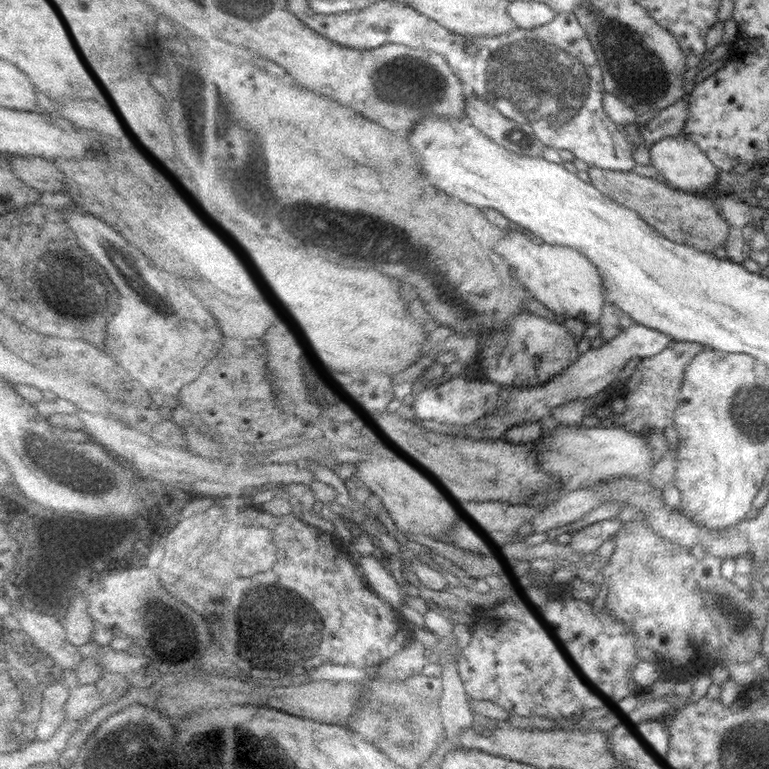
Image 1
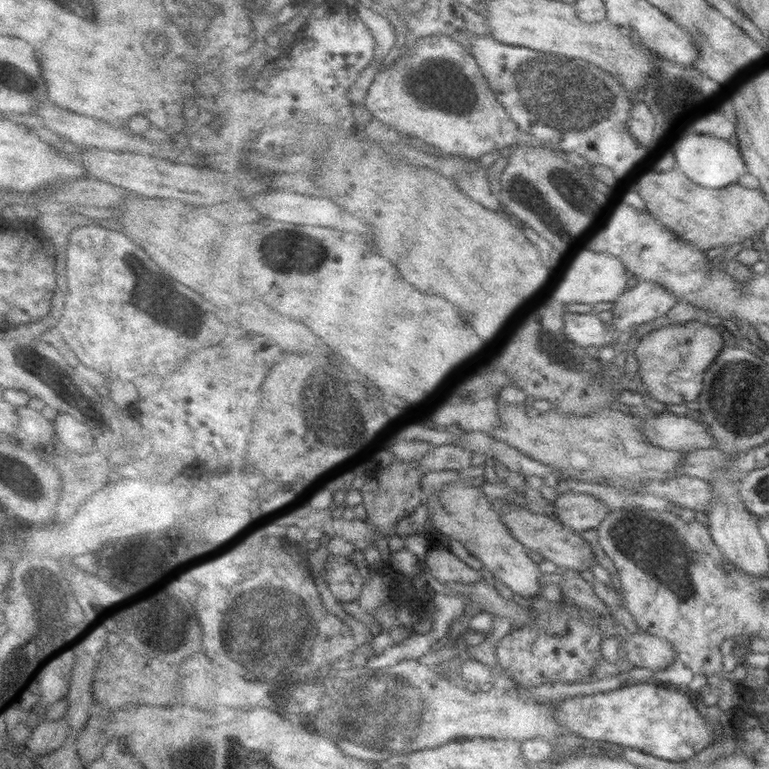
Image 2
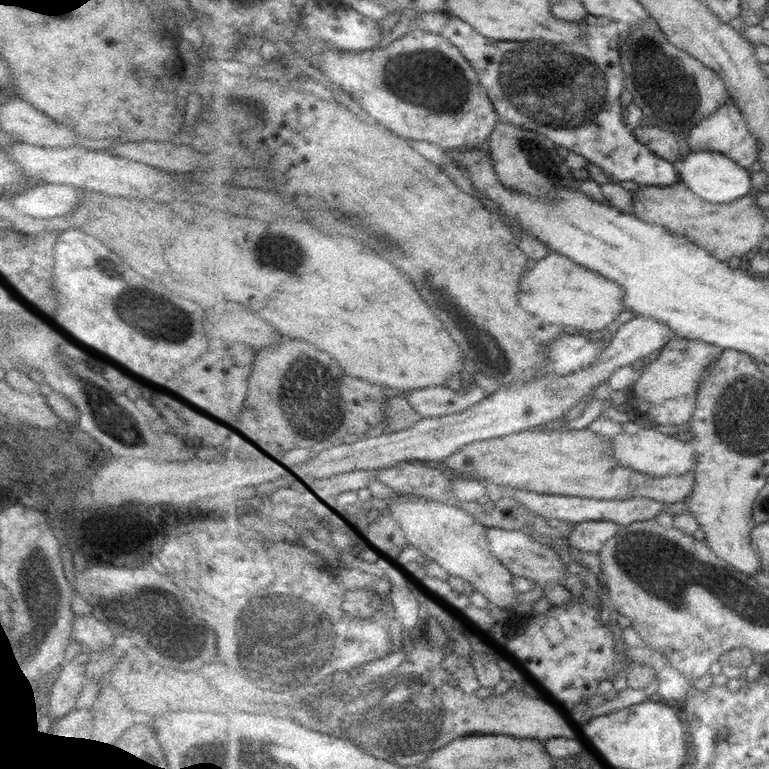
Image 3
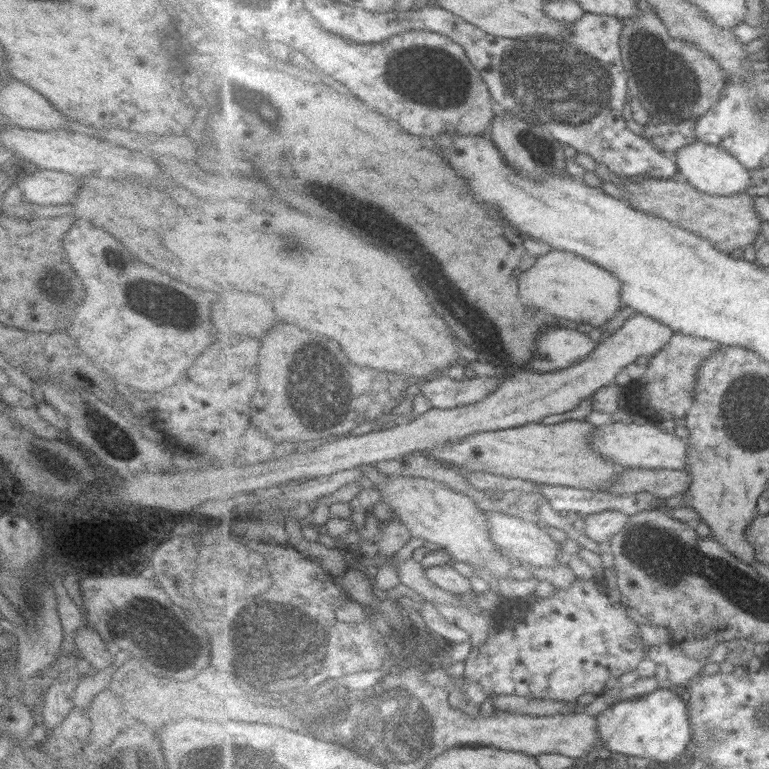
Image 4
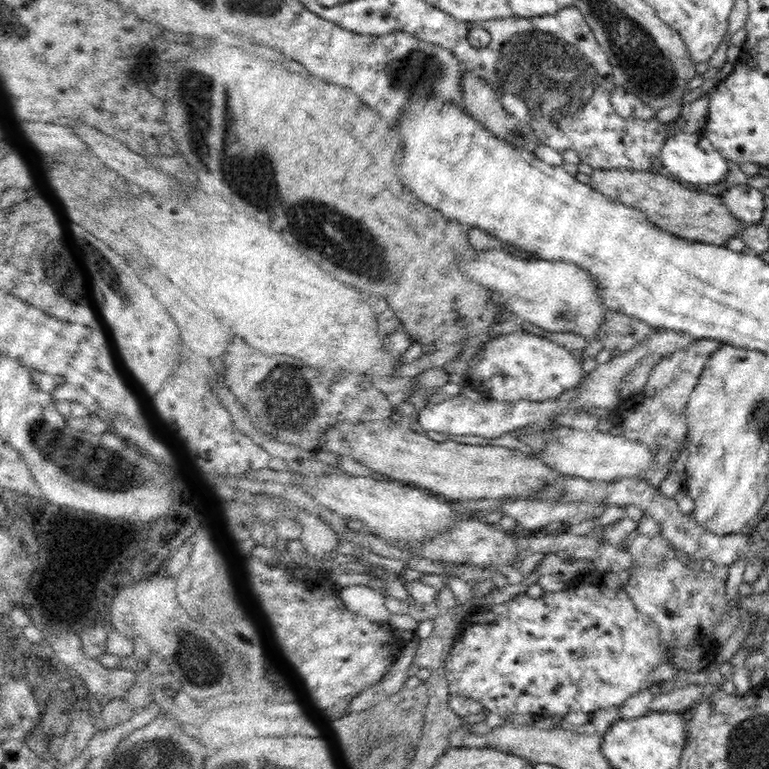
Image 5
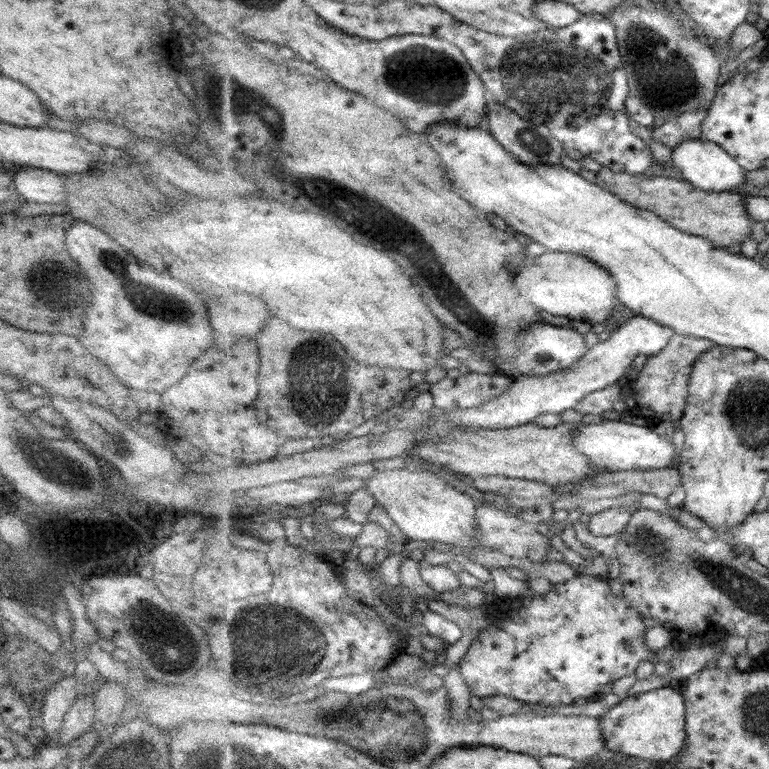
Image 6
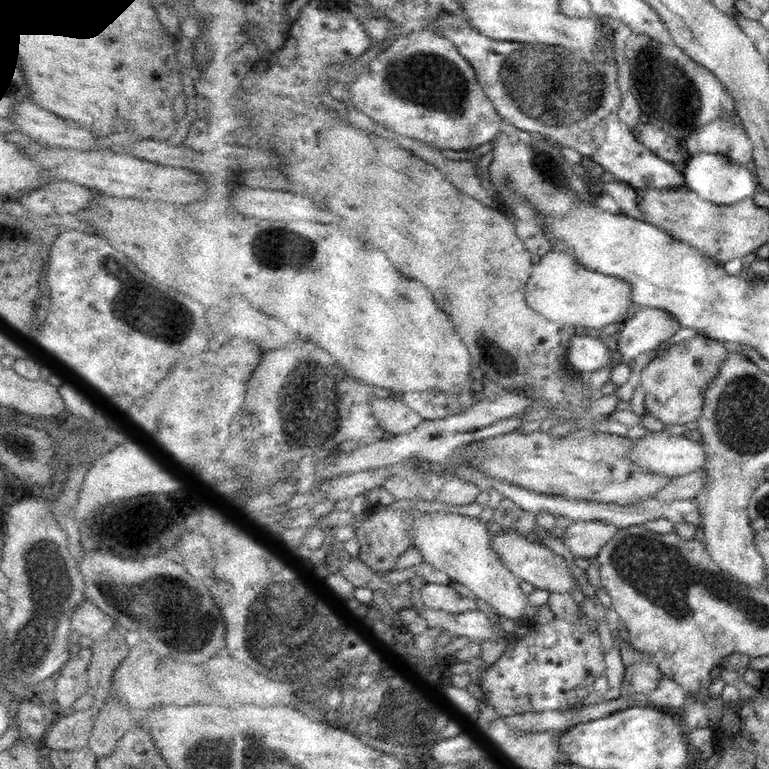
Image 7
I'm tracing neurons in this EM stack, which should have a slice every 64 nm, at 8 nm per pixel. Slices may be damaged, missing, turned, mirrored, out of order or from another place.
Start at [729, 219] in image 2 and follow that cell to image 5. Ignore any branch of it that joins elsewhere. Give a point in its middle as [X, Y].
[700, 217]

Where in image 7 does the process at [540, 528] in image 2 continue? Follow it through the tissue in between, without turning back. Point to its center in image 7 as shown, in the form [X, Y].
[533, 563]

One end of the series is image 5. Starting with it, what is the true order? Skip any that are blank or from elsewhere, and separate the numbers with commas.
5, 1, 6, 4, 3, 7, 2

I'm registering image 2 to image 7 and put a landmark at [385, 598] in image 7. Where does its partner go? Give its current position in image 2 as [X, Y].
[389, 564]

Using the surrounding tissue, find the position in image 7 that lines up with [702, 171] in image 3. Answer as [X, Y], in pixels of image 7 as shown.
[703, 170]

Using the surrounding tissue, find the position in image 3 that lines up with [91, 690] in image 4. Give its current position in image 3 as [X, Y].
[97, 683]

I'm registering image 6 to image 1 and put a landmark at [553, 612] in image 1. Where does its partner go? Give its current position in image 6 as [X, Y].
[576, 585]

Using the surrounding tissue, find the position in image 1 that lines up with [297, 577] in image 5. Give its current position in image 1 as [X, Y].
[326, 538]

